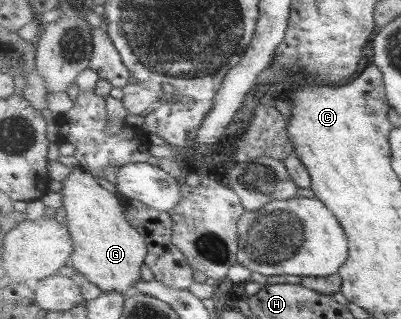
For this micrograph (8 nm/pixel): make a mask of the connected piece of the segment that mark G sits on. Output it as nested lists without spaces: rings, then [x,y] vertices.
[[[78,165],[62,181],[64,222],[74,240],[70,263],[103,292],[122,292],[140,279],[148,242],[125,216],[123,198],[104,189],[96,179]]]

